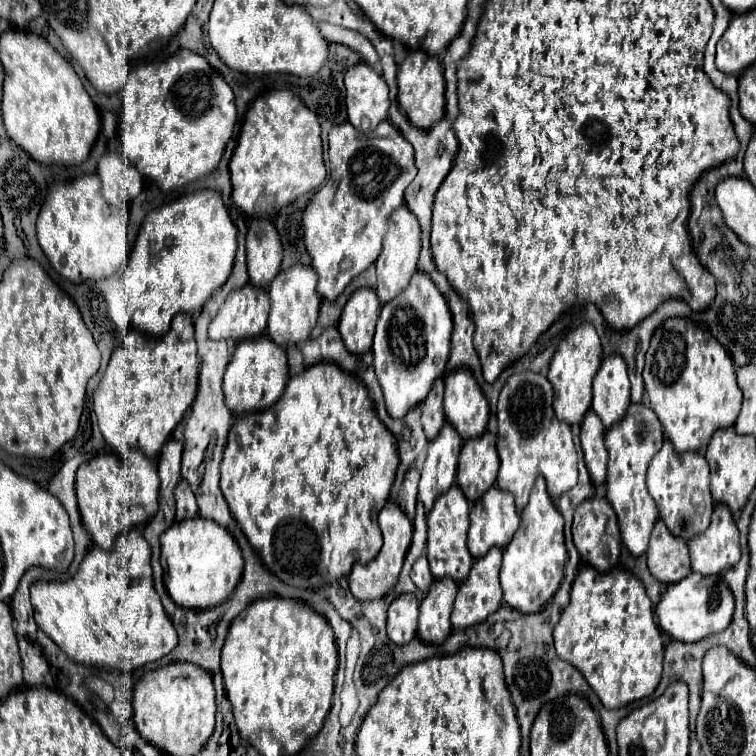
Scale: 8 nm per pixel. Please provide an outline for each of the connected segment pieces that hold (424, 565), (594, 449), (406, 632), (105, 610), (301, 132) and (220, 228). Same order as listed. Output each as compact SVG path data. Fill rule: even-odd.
M425 555L415 561L413 571L411 571L411 579L417 585L417 589L421 589L421 591L427 591L429 585L433 583L433 577L431 577L431 571L429 571L429 563L427 563Z
M589 411L581 423L581 447L585 453L585 463L589 469L589 475L593 477L593 485L605 483L607 473L607 449L605 449L605 427L601 419Z
M413 593L399 595L387 611L387 635L397 645L407 645L417 635L419 601Z
M135 529L117 537L113 551L93 547L73 579L31 587L35 621L63 653L85 667L119 667L131 673L159 661L177 645L177 631L153 589L151 549Z
M271 91L251 103L229 161L233 201L249 217L271 217L325 181L317 115L291 91Z
M201 189L173 200L173 203L167 203L161 209L151 211L139 229L135 249L121 275L121 287L129 297L129 315L133 327L147 333L149 337L159 337L169 329L171 319L177 313L199 313L211 293L229 279L235 253L237 229L217 191Z

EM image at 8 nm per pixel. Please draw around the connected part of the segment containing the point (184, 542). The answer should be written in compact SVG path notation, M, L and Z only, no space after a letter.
M193 517L193 519L173 523L161 535L161 563L167 573L167 577L163 577L163 581L165 581L169 597L177 605L187 607L187 609L209 609L209 607L221 605L233 593L233 589L237 587L241 573L243 573L243 557L241 557L241 549L235 543L235 539L227 533L227 529L223 529L215 521L209 521L203 517Z

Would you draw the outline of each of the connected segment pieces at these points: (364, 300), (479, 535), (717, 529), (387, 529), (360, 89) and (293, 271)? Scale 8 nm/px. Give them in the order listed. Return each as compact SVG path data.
M357 289L341 315L339 333L343 337L345 347L351 353L367 353L373 345L375 323L381 311L381 303L373 289Z
M497 487L489 489L471 507L471 529L467 547L473 559L483 557L491 547L503 549L519 527L519 513L513 495Z
M715 505L709 529L689 541L689 557L693 571L701 575L719 575L739 563L739 531L727 505Z
M387 503L381 513L379 513L379 525L383 531L383 547L379 551L379 555L367 563L367 565L355 565L351 575L349 575L349 587L351 593L355 595L355 599L359 601L371 601L371 599L381 599L383 595L387 595L387 591L391 591L397 583L405 553L411 545L411 537L413 537L413 523L409 521L409 517L405 517L405 513L395 505L395 503Z
M365 63L353 65L345 73L345 89L347 115L355 129L369 133L387 119L389 89L383 77L373 71L373 67Z
M293 265L281 271L273 279L267 291L271 299L267 335L271 341L275 341L277 345L289 345L289 343L301 343L309 339L321 307L321 297L317 295L315 285L317 285L317 273L313 271L313 267L305 267L305 265Z

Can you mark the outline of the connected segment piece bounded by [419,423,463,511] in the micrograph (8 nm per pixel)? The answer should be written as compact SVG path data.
M449 423L443 425L441 433L433 441L429 441L427 459L419 479L419 499L427 511L431 511L435 499L455 483L461 443L459 433Z

